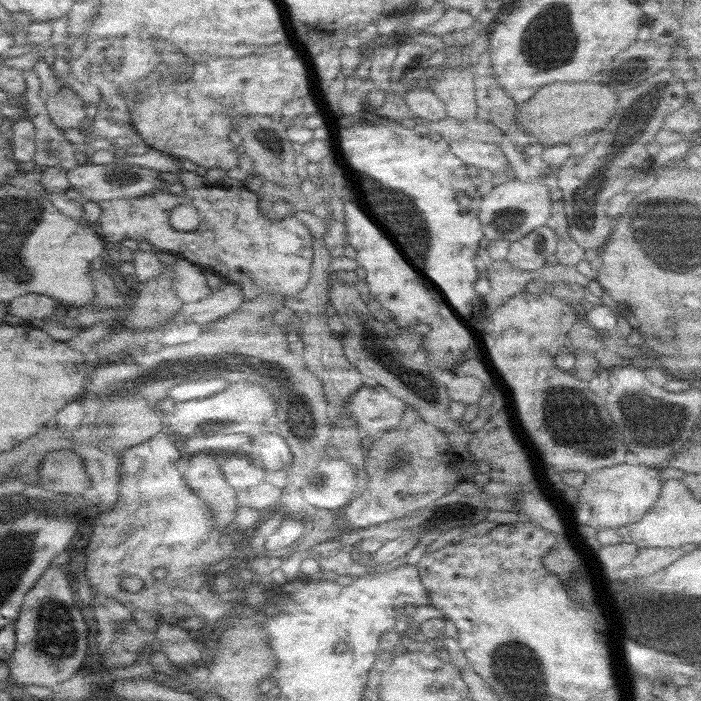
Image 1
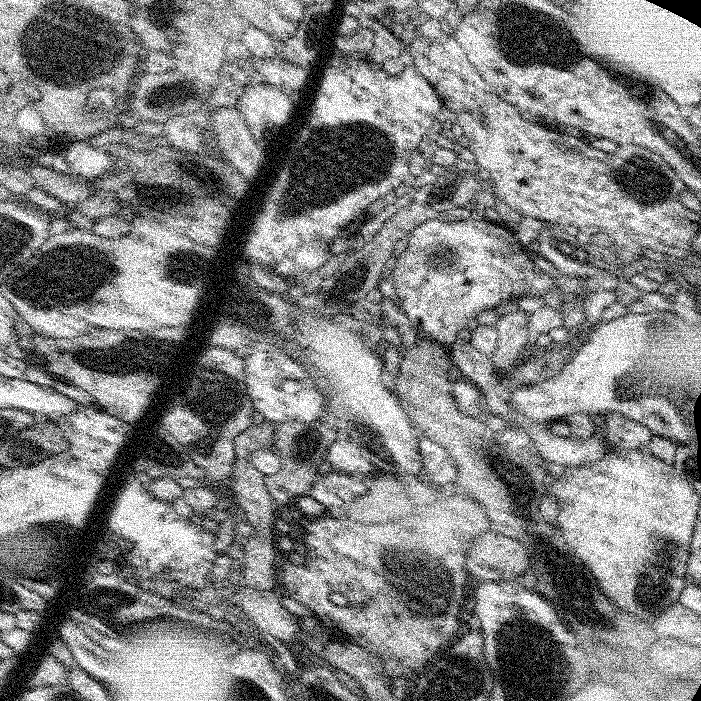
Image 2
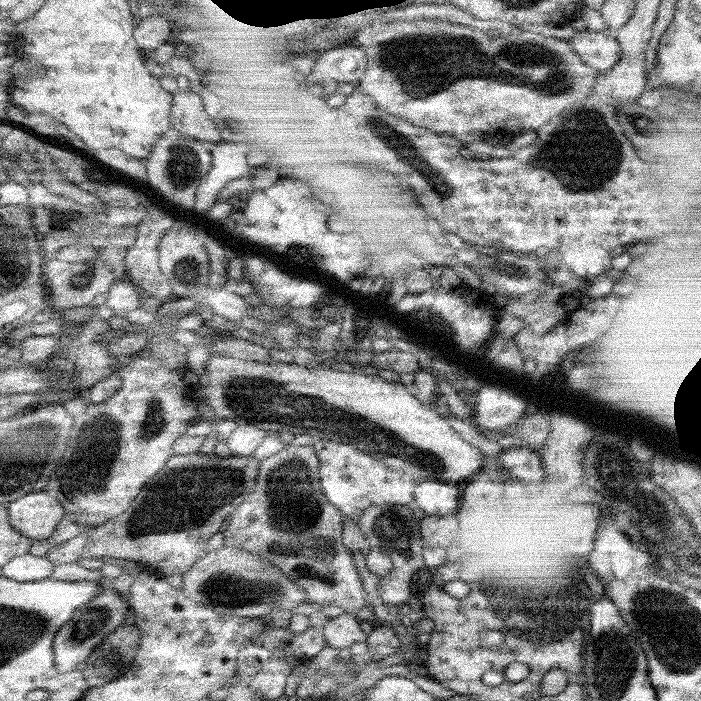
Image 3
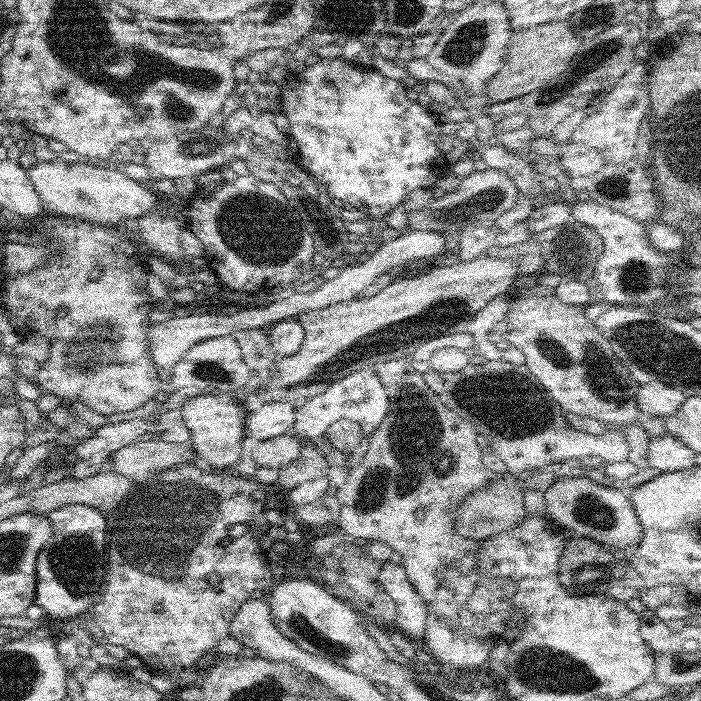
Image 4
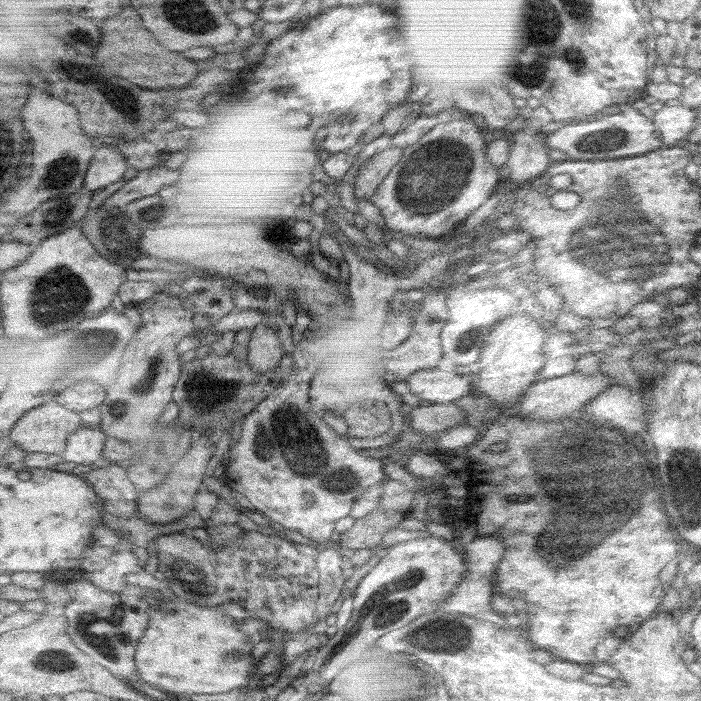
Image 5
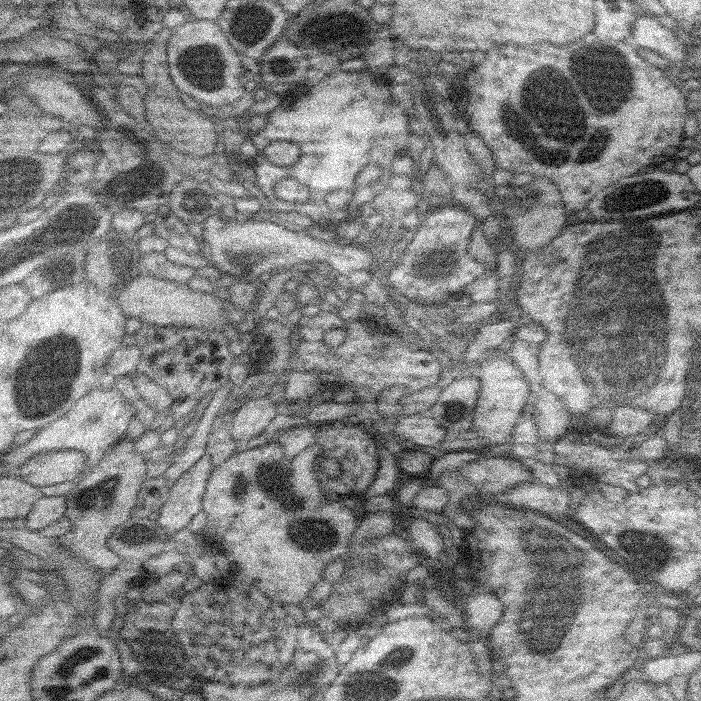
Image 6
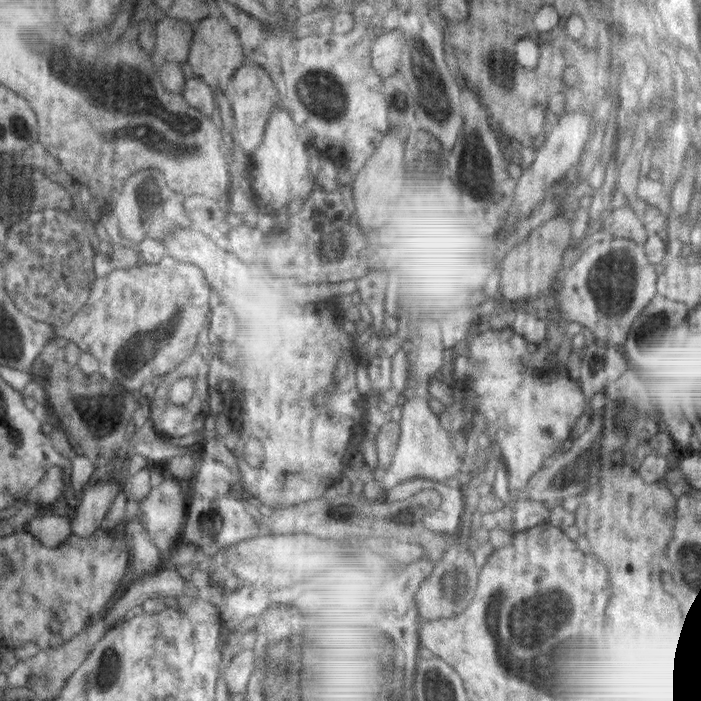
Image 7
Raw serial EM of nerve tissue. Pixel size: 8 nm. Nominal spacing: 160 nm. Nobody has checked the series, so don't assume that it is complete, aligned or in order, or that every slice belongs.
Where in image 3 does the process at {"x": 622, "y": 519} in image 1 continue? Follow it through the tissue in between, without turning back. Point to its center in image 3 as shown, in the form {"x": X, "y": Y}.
{"x": 38, "y": 515}

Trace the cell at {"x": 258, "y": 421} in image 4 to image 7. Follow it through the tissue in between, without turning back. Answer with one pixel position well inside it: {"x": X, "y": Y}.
{"x": 212, "y": 481}

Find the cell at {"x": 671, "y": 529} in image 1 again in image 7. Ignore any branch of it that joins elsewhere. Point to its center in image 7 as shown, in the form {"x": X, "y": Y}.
{"x": 215, "y": 53}

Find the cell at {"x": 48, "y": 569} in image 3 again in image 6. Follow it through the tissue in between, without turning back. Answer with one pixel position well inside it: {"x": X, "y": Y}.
{"x": 50, "y": 510}

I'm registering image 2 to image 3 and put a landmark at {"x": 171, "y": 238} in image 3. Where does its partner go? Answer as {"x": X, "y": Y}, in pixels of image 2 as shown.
{"x": 276, "y": 111}

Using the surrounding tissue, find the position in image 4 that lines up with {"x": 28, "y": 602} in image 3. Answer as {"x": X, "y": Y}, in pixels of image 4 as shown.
{"x": 670, "y": 497}

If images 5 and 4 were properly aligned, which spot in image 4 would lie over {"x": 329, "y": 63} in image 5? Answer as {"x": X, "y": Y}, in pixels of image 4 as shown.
{"x": 356, "y": 110}

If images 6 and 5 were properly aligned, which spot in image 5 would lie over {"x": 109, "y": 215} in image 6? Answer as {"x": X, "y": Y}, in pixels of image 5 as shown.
{"x": 87, "y": 169}

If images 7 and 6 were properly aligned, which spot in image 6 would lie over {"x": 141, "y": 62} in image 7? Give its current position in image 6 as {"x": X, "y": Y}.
{"x": 20, "y": 551}

